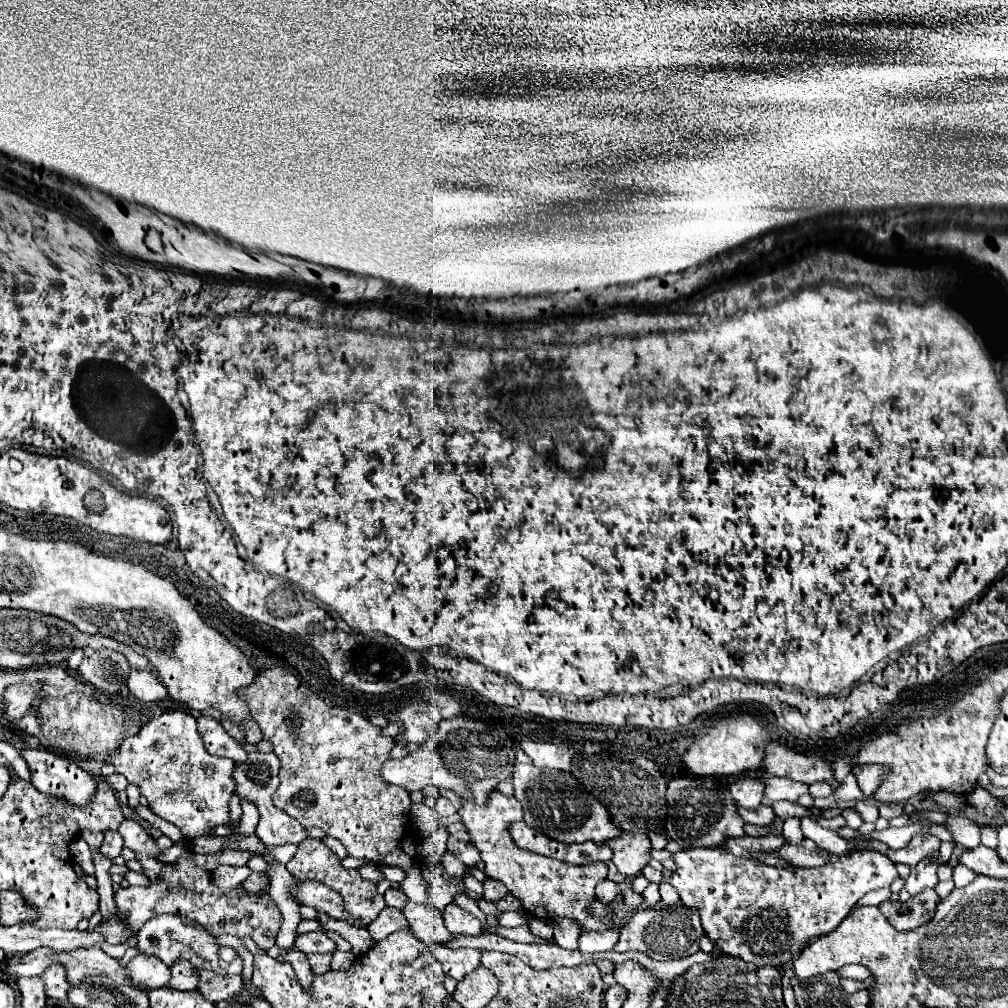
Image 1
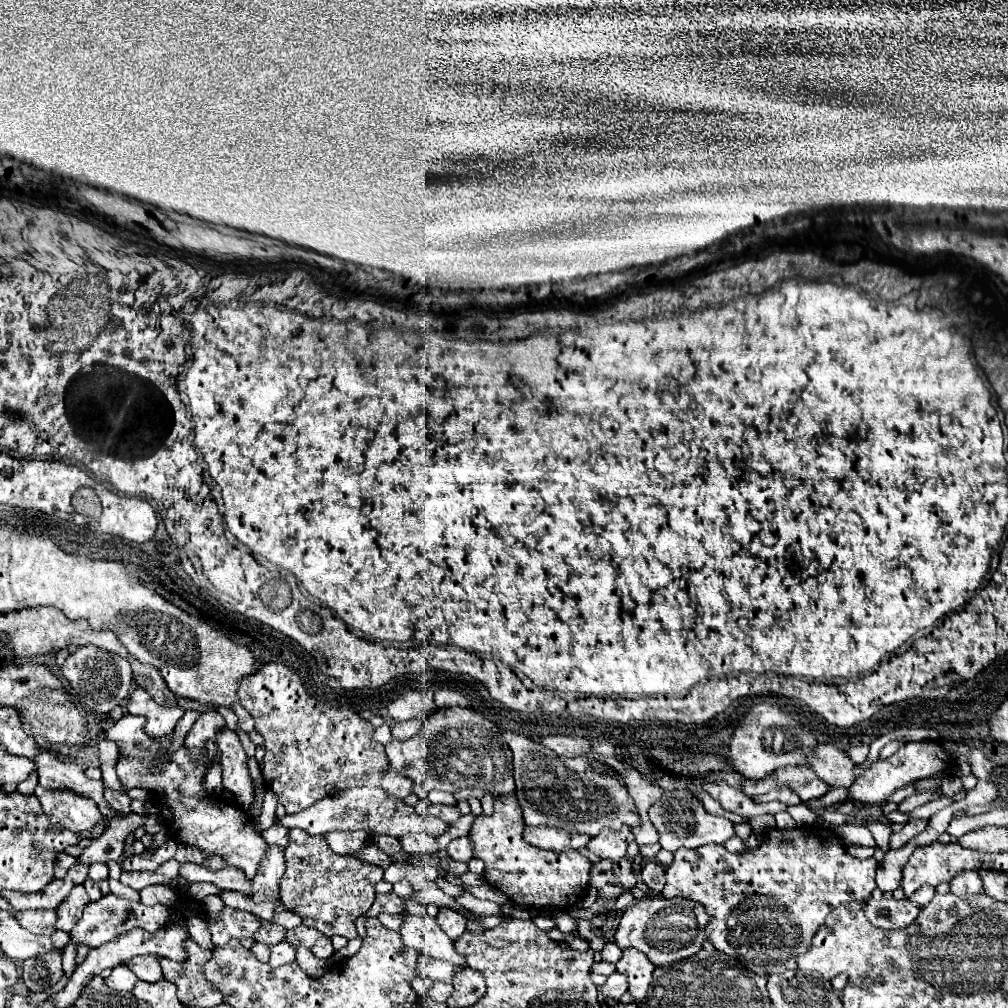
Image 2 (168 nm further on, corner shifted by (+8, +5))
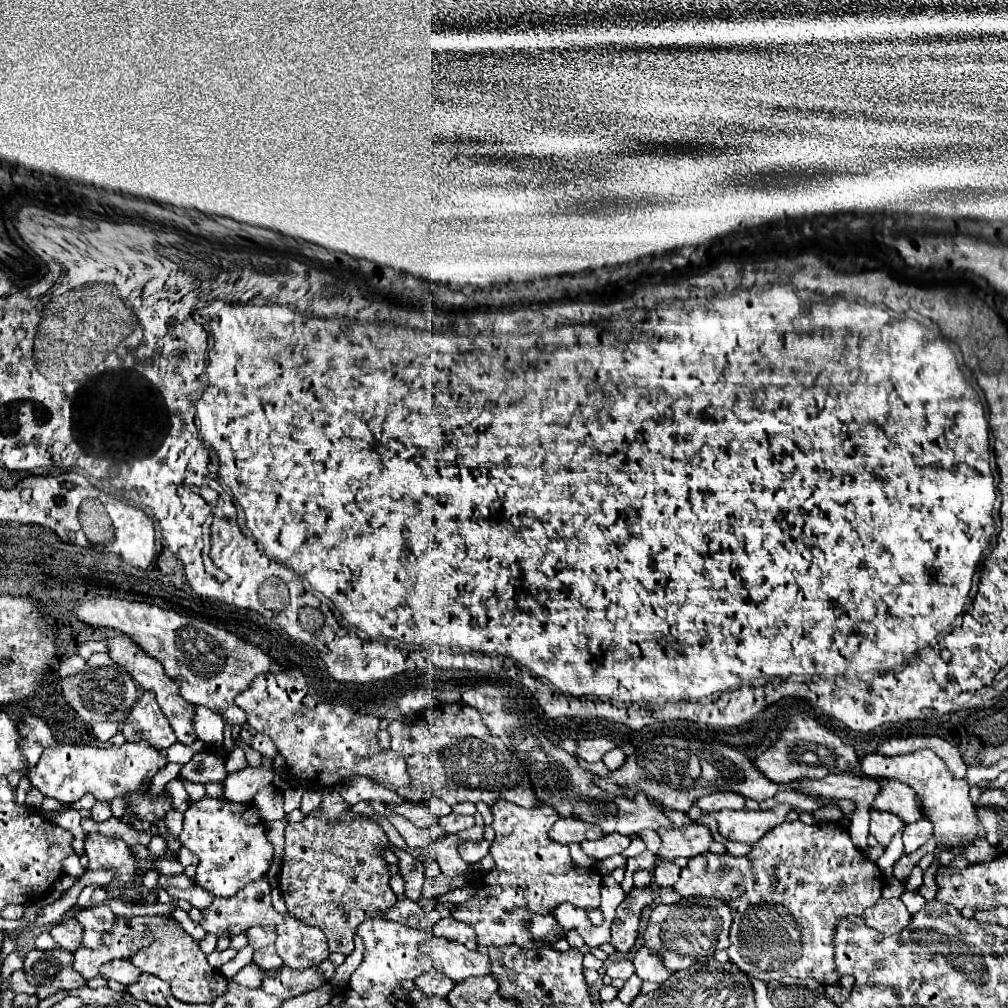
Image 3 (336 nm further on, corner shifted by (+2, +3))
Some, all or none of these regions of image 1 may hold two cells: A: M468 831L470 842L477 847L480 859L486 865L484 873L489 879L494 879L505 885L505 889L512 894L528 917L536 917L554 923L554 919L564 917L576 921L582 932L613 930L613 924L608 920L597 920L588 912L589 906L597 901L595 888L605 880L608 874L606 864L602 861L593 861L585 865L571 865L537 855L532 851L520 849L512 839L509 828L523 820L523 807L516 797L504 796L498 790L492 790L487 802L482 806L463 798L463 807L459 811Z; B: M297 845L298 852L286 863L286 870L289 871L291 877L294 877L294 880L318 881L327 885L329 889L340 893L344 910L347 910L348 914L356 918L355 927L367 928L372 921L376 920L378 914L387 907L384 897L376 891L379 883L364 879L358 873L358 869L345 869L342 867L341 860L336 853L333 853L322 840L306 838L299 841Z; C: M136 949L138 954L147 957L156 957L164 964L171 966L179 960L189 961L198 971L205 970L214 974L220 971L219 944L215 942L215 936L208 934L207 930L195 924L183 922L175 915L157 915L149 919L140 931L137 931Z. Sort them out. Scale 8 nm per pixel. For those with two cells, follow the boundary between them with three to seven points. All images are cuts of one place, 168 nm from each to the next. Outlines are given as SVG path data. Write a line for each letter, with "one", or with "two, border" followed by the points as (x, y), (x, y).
A: one
B: one
C: one

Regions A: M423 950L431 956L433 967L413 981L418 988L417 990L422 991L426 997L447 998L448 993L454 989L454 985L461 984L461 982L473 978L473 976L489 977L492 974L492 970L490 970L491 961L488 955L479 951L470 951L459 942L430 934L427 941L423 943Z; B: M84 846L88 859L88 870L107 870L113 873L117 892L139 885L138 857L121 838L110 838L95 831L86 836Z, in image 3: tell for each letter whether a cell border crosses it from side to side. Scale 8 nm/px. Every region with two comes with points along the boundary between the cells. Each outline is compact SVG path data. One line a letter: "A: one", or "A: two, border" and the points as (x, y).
A: two, border (433, 968), (439, 970), (455, 984)
B: one

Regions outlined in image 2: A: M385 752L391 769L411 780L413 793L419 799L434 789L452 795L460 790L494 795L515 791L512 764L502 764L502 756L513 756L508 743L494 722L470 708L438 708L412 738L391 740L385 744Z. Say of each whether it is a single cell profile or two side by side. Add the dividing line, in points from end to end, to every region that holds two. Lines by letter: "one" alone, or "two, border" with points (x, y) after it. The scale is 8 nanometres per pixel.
A: one

